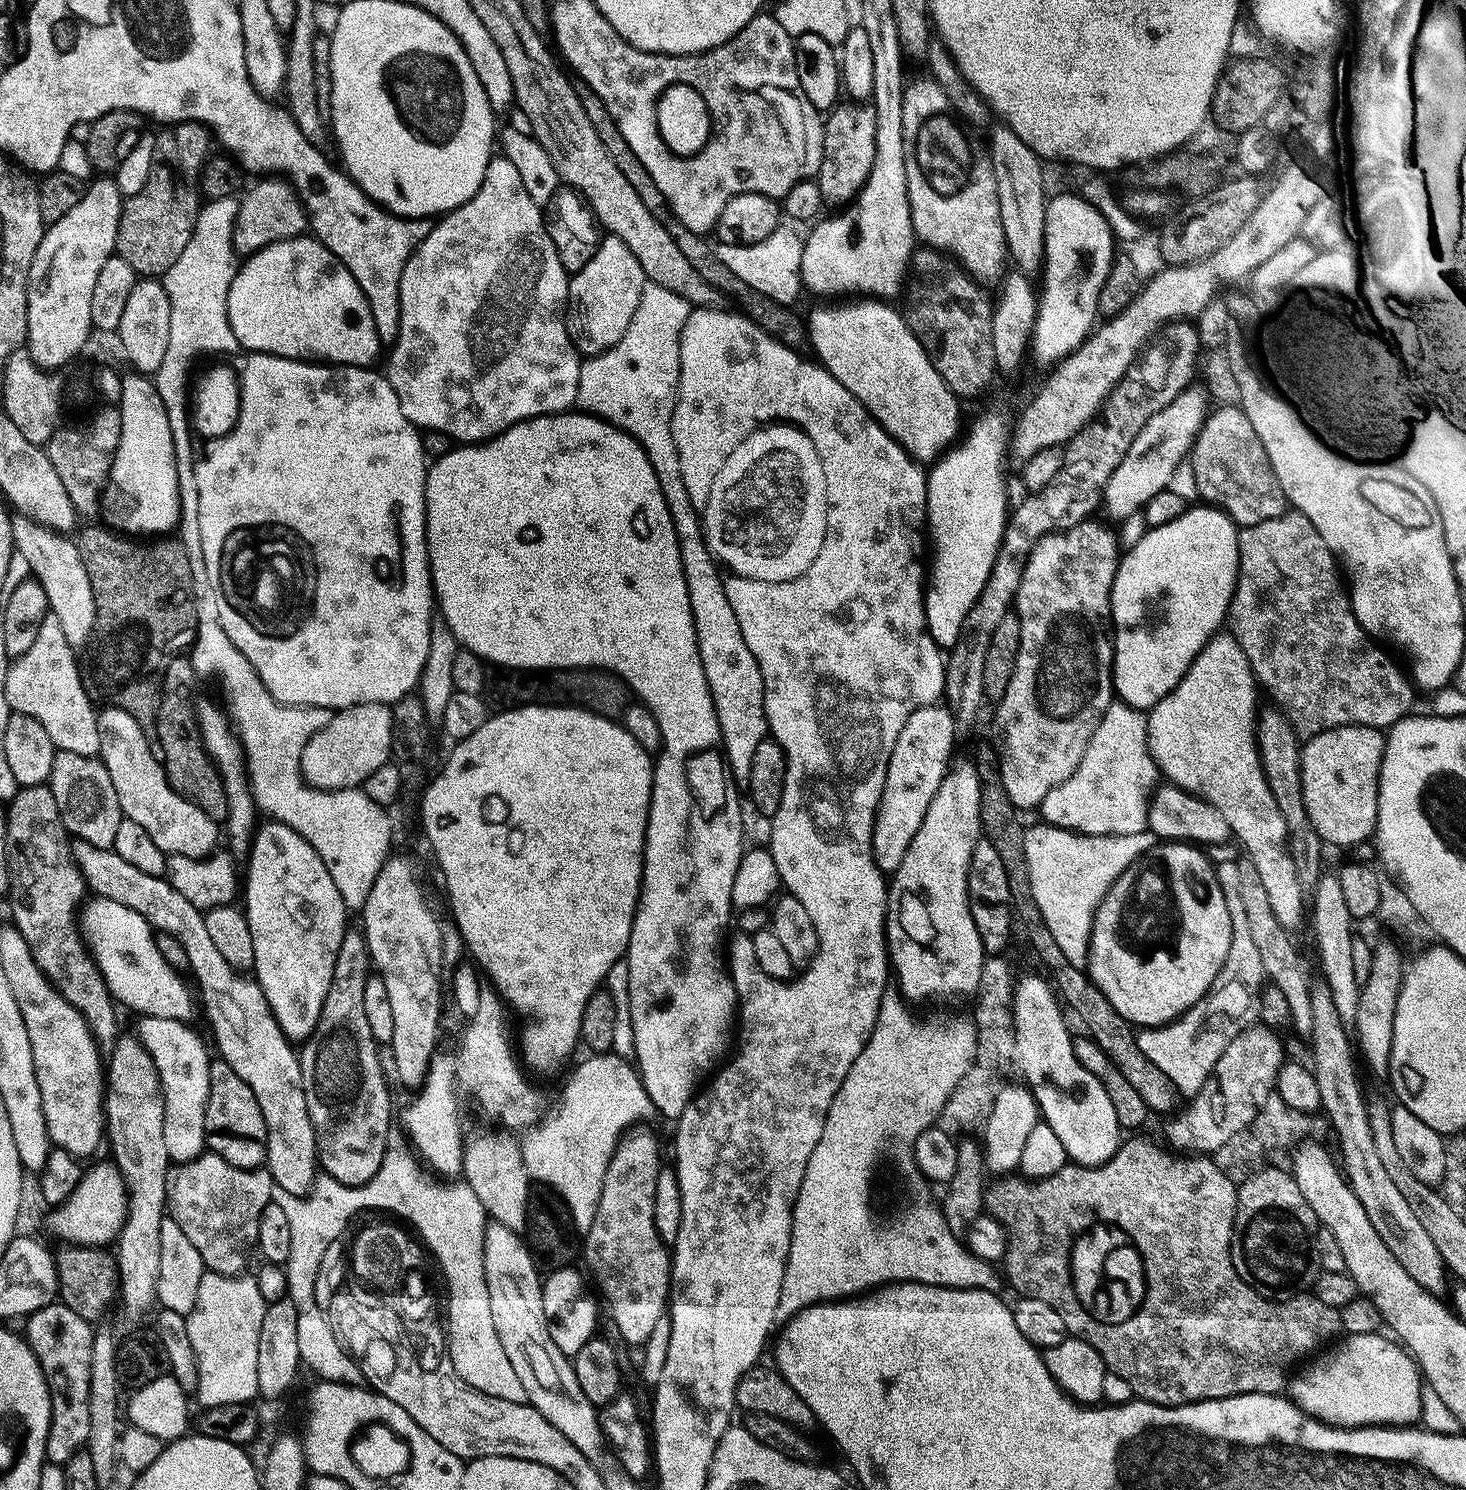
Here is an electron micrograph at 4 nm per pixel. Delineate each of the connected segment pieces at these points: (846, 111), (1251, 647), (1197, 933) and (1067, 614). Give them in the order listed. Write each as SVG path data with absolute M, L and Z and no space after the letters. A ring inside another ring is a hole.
M841 102L832 109L824 126L822 170L818 196L828 204L847 206L866 186L878 154L878 114L872 102Z
M1295 510L1285 511L1282 518L1274 518L1270 522L1262 522L1258 526L1240 528L1240 576L1236 580L1236 593L1232 596L1232 607L1228 609L1227 627L1231 636L1236 639L1238 646L1246 654L1246 658L1252 667L1252 673L1262 685L1263 691L1276 699L1275 707L1288 717L1297 737L1311 738L1329 732L1335 728L1349 728L1350 726L1362 726L1363 728L1379 728L1391 730L1400 720L1406 720L1413 715L1416 704L1417 689L1414 681L1407 671L1400 669L1400 664L1388 652L1383 652L1381 645L1370 642L1370 637L1364 627L1358 622L1358 618L1352 609L1351 595L1346 591L1345 581L1342 579L1342 568L1336 556L1326 546L1322 534L1314 530L1314 522Z
M1164 842L1147 852L1135 866L1126 870L1122 878L1108 891L1108 897L1102 902L1102 906L1096 911L1094 926L1092 927L1092 941L1088 947L1088 979L1114 1006L1114 1010L1129 1024L1137 1029L1148 1028L1155 1030L1173 1024L1175 1020L1185 1016L1200 999L1208 994L1210 986L1222 974L1226 966L1226 957L1230 954L1230 942L1232 941L1232 927L1230 926L1230 906L1226 906L1226 898L1222 895L1222 886L1216 877L1216 864L1208 861L1209 853L1201 850L1197 845L1183 842Z
M1087 522L1078 525L1067 532L1057 532L1048 535L1037 542L1036 548L1029 555L1028 565L1022 574L1021 586L1018 588L1014 603L1014 614L1022 622L1022 646L1018 654L1018 666L1014 670L1014 678L1010 682L1010 690L1006 690L1006 698L999 701L996 712L996 740L994 747L996 755L1000 757L1000 777L1002 786L1006 788L1006 794L1013 807L1017 810L1023 808L1039 809L1044 799L1056 788L1061 788L1066 781L1073 776L1082 766L1082 758L1086 758L1086 750L1102 722L1102 718L1108 713L1109 708L1114 703L1114 685L1112 682L1112 663L1116 657L1114 647L1114 636L1110 631L1112 628L1112 591L1116 575L1120 569L1122 551L1120 544L1116 541L1116 536L1108 528L1103 528L1100 524Z

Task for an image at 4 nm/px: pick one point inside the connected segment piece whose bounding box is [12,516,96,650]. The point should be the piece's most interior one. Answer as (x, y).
(56, 563)

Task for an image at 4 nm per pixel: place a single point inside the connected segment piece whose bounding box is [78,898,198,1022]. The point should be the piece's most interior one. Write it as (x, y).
(123, 944)

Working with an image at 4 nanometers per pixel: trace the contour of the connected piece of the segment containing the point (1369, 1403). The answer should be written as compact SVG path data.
M1349 1335L1329 1360L1318 1361L1309 1372L1297 1375L1291 1381L1292 1403L1308 1416L1334 1428L1407 1428L1415 1425L1421 1419L1425 1381L1416 1361L1399 1343L1385 1336Z

